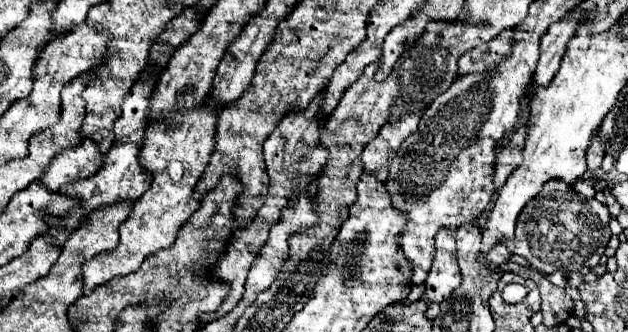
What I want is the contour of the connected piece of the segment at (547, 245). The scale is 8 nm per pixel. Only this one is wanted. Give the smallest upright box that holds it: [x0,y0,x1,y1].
[503,180,611,274]

